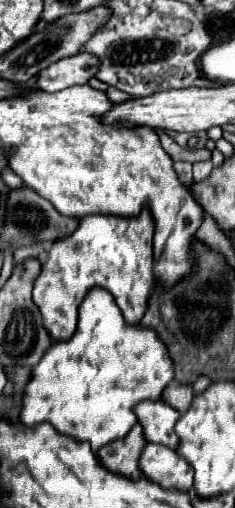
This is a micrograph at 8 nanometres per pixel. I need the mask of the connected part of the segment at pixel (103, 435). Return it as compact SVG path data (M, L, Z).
M94 287L94 291L90 291L90 295L86 295L86 299L82 301L80 315L78 315L78 329L76 329L74 337L68 339L68 341L52 343L50 349L46 351L46 355L42 357L42 361L32 369L32 379L30 379L30 383L24 389L24 407L22 407L20 419L22 419L24 425L36 425L36 423L48 421L48 423L54 425L54 429L58 433L70 435L76 441L88 441L92 451L98 451L106 443L110 443L114 439L122 439L122 435L126 435L126 431L130 431L130 427L134 427L134 423L138 419L134 415L134 407L140 401L144 401L144 399L160 399L162 397L166 385L174 379L174 367L170 367L170 355L166 355L166 351L168 351L168 347L162 343L162 339L158 339L158 335L154 335L154 331L142 331L142 327L138 327L138 325L130 327L130 323L126 323L126 319L122 319L122 311L118 311L118 305L114 303L114 297L110 295L110 291L106 291L102 287L100 289Z

